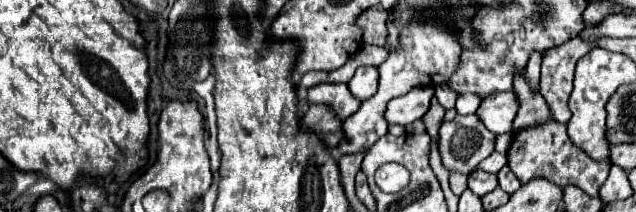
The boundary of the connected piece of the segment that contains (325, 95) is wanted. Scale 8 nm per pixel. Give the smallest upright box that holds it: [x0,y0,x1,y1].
[308,84,360,120]

